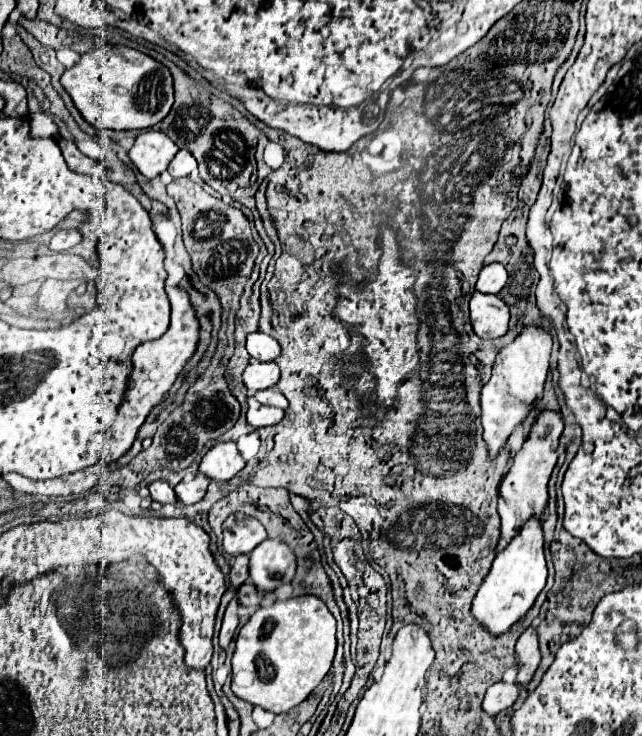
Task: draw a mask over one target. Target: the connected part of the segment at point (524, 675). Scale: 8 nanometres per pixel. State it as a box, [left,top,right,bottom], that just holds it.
[516,626,540,686]

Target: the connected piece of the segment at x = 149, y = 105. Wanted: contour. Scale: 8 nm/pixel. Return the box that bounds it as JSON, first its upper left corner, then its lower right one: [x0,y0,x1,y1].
[62,44,172,130]

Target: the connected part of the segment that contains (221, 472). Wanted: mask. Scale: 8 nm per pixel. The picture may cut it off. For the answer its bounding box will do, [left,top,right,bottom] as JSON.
[200,442,244,482]

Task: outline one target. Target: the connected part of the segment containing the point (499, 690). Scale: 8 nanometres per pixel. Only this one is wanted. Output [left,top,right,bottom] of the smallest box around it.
[482,682,520,716]

